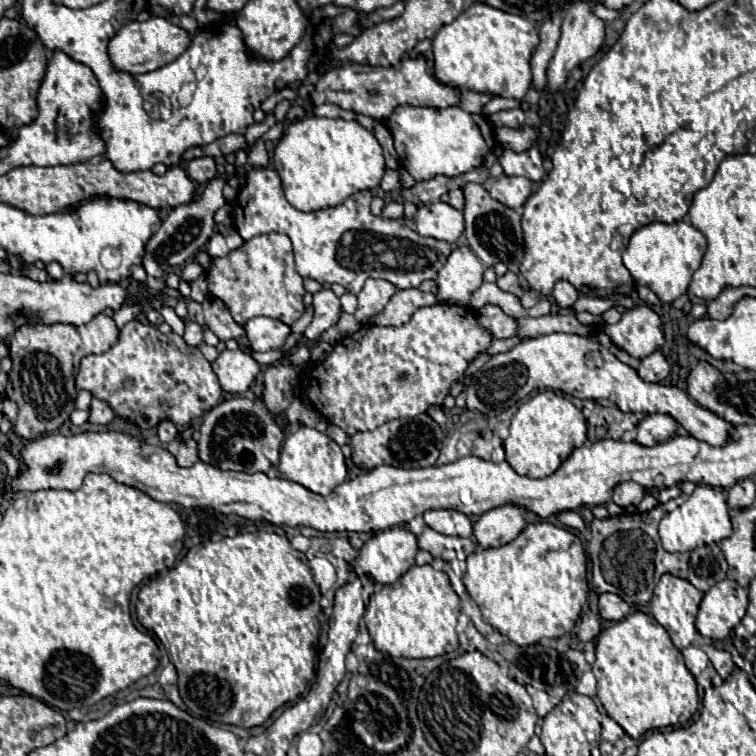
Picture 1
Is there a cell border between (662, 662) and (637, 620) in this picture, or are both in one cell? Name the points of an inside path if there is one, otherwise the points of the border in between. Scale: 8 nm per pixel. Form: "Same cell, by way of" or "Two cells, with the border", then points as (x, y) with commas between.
Same cell, by way of (654, 652), (661, 640)

